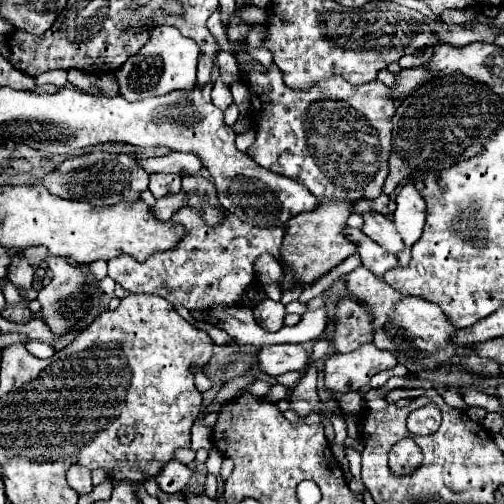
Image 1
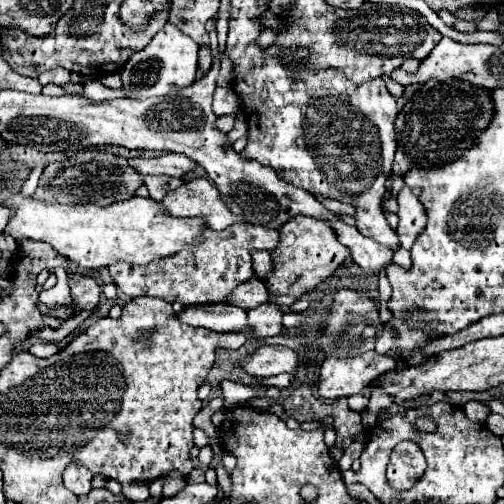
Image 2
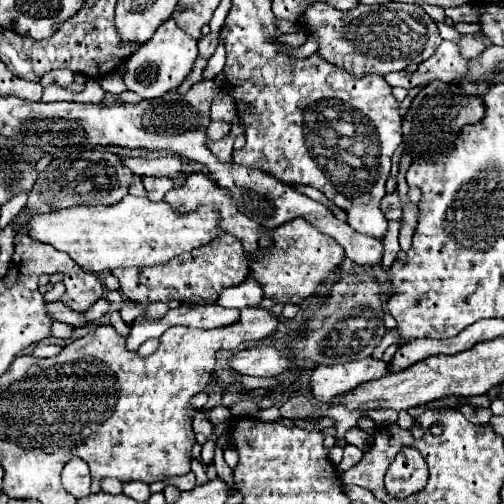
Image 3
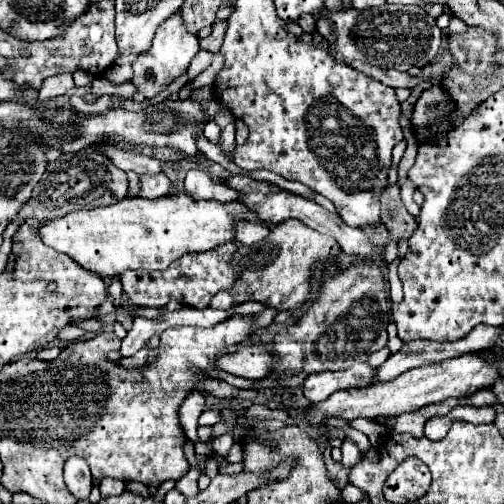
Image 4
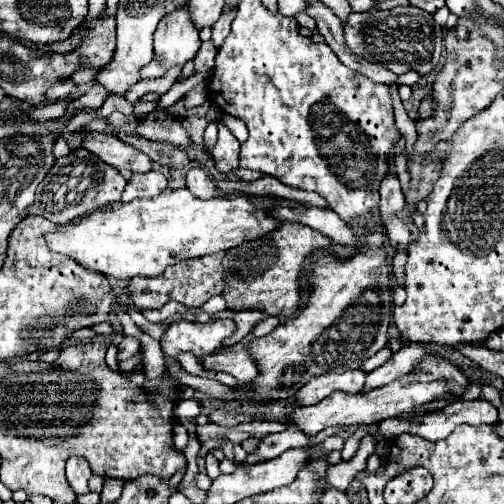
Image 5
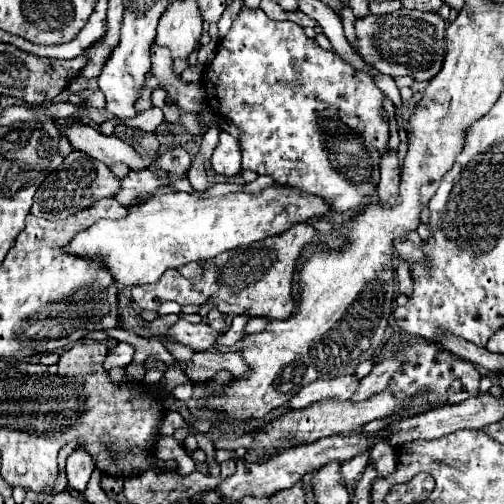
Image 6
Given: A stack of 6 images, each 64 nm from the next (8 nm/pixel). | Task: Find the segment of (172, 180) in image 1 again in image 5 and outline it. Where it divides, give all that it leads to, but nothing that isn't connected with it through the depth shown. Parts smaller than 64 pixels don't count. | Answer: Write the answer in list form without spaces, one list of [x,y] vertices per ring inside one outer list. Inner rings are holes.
[[[152,170],[146,174],[134,174],[132,182],[128,182],[124,188],[122,202],[132,202],[136,198],[154,198],[162,194],[166,186],[168,186],[168,180],[158,170]]]

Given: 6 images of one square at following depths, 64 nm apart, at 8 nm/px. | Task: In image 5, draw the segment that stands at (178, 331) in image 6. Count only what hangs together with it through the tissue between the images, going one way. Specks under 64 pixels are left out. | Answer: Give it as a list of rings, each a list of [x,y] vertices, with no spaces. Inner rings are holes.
[[[216,320],[212,324],[192,324],[192,322],[172,322],[166,328],[166,334],[160,340],[162,352],[166,358],[178,360],[182,352],[194,354],[200,362],[204,356],[214,354],[222,348],[224,338],[230,338],[236,332],[234,320]]]

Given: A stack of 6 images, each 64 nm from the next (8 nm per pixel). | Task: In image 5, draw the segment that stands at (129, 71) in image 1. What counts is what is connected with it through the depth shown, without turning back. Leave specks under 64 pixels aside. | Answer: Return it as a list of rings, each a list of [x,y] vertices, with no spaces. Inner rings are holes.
[[[178,8],[160,20],[154,32],[154,58],[150,64],[142,66],[140,78],[162,78],[170,68],[184,66],[192,60],[200,48],[198,30],[192,28],[192,20],[188,20],[188,12]]]

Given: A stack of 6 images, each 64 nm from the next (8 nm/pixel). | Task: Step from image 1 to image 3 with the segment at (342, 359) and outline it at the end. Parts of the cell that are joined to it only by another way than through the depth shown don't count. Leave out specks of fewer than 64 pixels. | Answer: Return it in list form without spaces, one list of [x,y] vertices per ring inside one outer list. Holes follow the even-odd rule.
[[[370,356],[362,360],[352,360],[346,364],[330,364],[318,366],[312,372],[310,386],[312,394],[318,402],[332,404],[332,400],[344,392],[356,390],[360,384],[368,380],[376,380],[388,373],[389,367],[383,360]]]

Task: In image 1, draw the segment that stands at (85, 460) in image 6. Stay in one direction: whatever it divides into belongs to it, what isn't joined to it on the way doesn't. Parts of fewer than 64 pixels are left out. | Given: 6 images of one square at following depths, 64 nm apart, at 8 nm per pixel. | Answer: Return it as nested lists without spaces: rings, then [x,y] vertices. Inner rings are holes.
[[[72,466],[68,470],[68,476],[66,476],[68,484],[78,492],[78,494],[88,494],[94,486],[92,486],[92,480],[90,480],[90,470],[84,468],[84,466]]]

